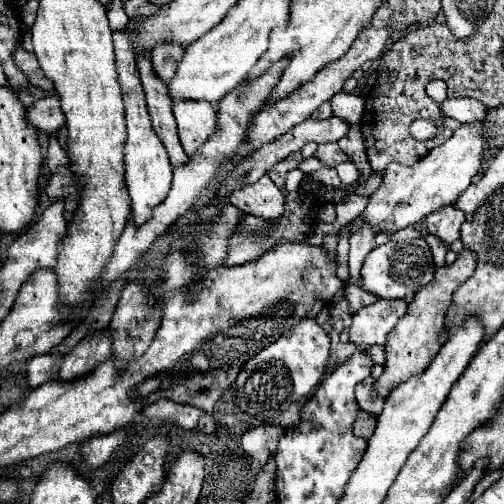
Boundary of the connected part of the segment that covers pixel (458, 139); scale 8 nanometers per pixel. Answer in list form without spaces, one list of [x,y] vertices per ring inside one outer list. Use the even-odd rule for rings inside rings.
[[[482,122],[462,124],[450,140],[432,148],[414,166],[388,164],[384,182],[370,198],[366,210],[348,226],[348,234],[354,234],[362,224],[370,224],[376,234],[392,234],[406,226],[414,226],[430,212],[436,212],[456,202],[456,196],[470,186],[472,176],[484,164],[484,136],[480,134]]]

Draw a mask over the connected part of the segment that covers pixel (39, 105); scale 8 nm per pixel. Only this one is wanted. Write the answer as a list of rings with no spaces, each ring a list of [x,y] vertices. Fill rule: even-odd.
[[[50,94],[42,100],[36,100],[26,108],[26,120],[30,126],[34,126],[40,132],[52,134],[56,132],[66,120],[60,110],[60,98],[56,94]]]

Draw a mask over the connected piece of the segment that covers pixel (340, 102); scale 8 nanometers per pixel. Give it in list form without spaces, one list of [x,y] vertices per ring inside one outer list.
[[[340,92],[336,94],[332,100],[332,112],[334,116],[342,118],[342,120],[348,120],[350,124],[358,124],[360,122],[360,116],[362,116],[362,108],[364,108],[364,96],[360,94],[346,94],[346,92]]]

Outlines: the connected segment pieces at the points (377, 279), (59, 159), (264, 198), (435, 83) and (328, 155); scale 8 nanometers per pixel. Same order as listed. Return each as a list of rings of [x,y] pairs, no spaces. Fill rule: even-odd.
[[[424,238],[418,240],[390,240],[378,248],[374,248],[360,270],[362,276],[362,290],[374,294],[376,298],[406,298],[410,300],[422,286],[426,286],[428,282],[432,282],[434,278],[434,264],[432,264],[432,256],[430,256],[430,248],[424,242]]]
[[[52,134],[48,138],[48,156],[46,156],[46,164],[50,170],[56,170],[58,166],[68,166],[68,156],[66,152],[60,148],[58,138]]]
[[[262,176],[258,182],[232,192],[230,204],[234,204],[246,214],[254,214],[266,220],[276,220],[284,214],[286,198],[284,192],[278,190],[278,186],[268,176]]]
[[[432,80],[428,82],[428,96],[434,102],[444,102],[446,100],[446,84],[442,80]]]
[[[334,142],[334,144],[320,144],[314,156],[316,156],[324,166],[328,166],[328,168],[334,168],[334,166],[338,166],[340,162],[352,160],[348,154],[344,154],[344,152],[340,150],[340,146],[338,146],[336,142]]]

